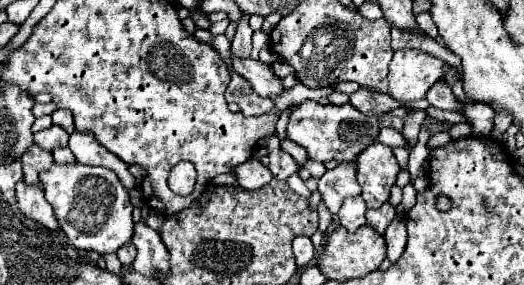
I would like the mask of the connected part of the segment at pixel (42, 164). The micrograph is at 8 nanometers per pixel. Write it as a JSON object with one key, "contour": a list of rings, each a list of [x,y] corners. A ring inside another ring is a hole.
{"contour":[[[33,145],[19,159],[23,163],[23,181],[27,185],[39,185],[39,171],[49,169],[53,165],[53,157],[49,151],[43,151],[39,145]]]}

